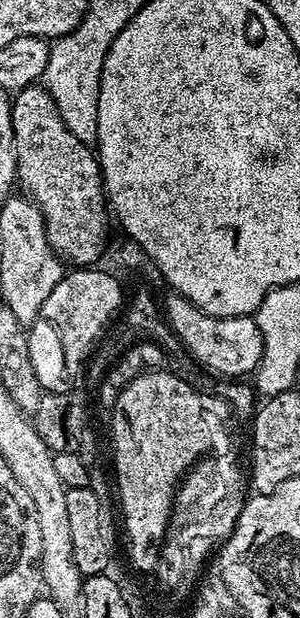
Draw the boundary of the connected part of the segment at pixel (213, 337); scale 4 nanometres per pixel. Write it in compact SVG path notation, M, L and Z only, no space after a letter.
M178 294L161 304L165 319L180 345L203 368L215 372L219 378L247 378L259 367L263 357L263 339L254 315L250 316L207 316L193 302Z

